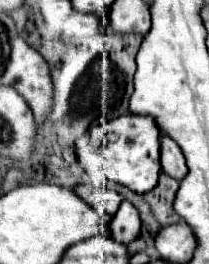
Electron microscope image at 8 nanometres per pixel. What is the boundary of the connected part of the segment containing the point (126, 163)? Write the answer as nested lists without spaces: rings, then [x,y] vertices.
[[[121,115],[103,125],[105,139],[101,141],[97,159],[81,159],[85,171],[93,179],[109,179],[129,187],[135,193],[147,193],[157,185],[161,171],[161,131],[153,117],[147,115]]]

